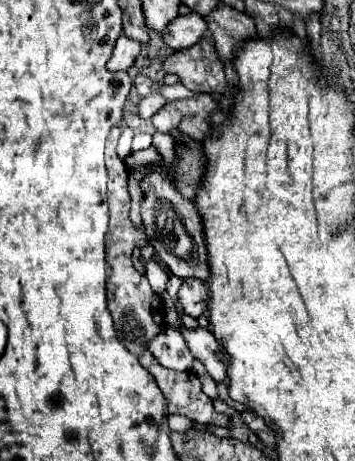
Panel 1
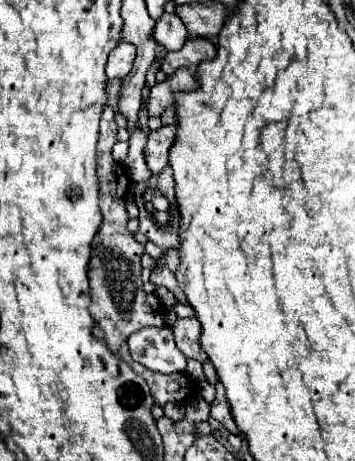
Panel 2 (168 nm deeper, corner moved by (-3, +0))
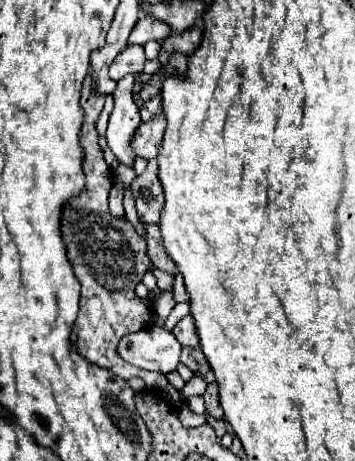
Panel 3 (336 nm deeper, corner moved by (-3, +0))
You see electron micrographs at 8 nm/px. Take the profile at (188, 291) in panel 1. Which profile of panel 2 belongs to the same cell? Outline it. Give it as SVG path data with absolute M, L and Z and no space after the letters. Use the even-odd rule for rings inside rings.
M162 264L162 266L154 268L150 280L152 280L152 284L154 284L156 288L158 288L158 286L164 286L164 288L168 288L168 290L176 296L176 300L186 302L184 292L178 288L178 282L176 282L176 276L174 276L174 270L172 270L168 264Z

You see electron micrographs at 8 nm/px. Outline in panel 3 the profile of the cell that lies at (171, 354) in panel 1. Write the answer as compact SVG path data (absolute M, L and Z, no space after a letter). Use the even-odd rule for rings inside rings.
M148 326L144 330L126 334L118 344L118 354L144 370L172 372L178 366L182 346L164 326Z

